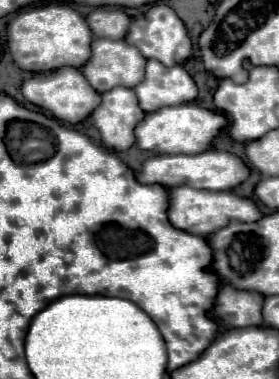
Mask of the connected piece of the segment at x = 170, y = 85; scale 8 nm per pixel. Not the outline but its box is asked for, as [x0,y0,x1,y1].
[133,60,197,112]

